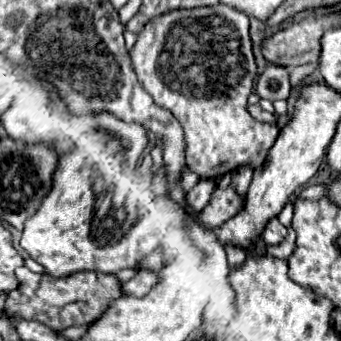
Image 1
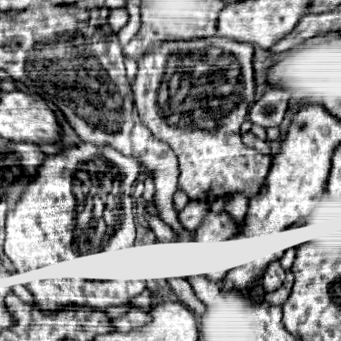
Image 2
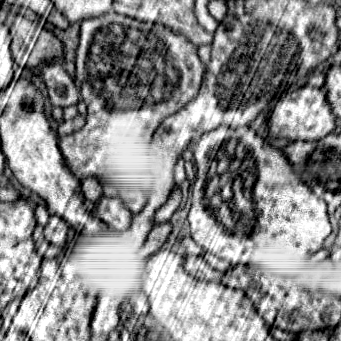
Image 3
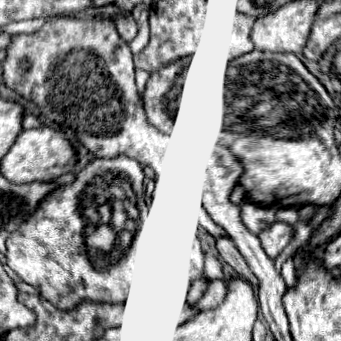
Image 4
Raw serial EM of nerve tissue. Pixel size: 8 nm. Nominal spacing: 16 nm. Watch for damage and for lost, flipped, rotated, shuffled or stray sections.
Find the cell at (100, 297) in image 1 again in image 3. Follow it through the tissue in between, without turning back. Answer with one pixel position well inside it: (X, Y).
(295, 304)

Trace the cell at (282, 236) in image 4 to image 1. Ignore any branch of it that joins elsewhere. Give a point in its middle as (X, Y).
(224, 205)

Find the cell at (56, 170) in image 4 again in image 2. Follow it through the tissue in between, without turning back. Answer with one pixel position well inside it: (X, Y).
(23, 117)

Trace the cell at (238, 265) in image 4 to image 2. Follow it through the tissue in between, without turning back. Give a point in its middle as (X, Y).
(182, 289)

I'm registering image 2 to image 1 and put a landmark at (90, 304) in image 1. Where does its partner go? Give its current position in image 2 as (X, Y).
(77, 340)

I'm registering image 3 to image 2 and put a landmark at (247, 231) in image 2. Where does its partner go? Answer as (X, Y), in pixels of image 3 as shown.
(82, 209)

